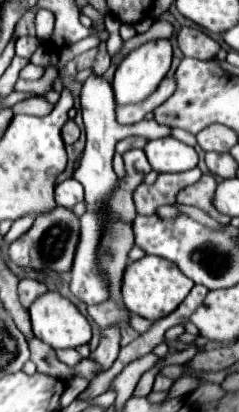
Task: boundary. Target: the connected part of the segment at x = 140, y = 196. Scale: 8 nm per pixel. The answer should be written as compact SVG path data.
M192 168L192 170L180 172L180 174L158 174L158 180L152 186L140 184L134 190L136 212L154 214L160 204L174 204L176 194L182 188L198 182L200 176L202 176L202 170L200 168Z

